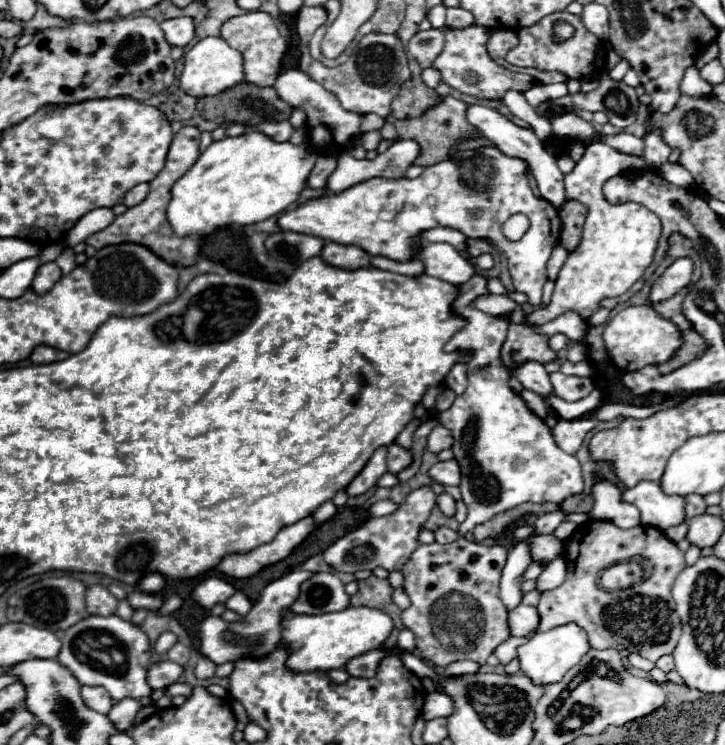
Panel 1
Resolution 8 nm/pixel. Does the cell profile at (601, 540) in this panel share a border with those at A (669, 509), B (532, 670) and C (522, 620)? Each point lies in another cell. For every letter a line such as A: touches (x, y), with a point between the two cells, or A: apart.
A: touches (652, 527)
B: touches (566, 624)
C: touches (539, 618)

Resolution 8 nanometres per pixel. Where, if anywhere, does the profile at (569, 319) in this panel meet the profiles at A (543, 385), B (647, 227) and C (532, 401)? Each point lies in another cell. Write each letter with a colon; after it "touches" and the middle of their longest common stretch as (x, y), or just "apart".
A: apart
B: touches (559, 315)
C: apart

